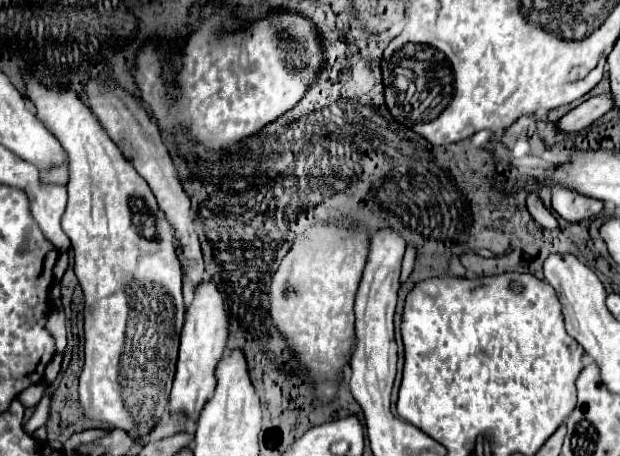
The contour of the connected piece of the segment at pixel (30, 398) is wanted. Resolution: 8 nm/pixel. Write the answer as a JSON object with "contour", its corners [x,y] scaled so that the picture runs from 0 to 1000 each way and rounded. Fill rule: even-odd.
{"contour":[[[63,838],[63,842],[53,842],[50,851],[37,855],[37,860],[31,864],[31,877],[37,882],[37,890],[40,890],[40,895],[56,895],[56,890],[63,886],[63,877],[66,877],[69,851],[73,851],[73,842]]]}

